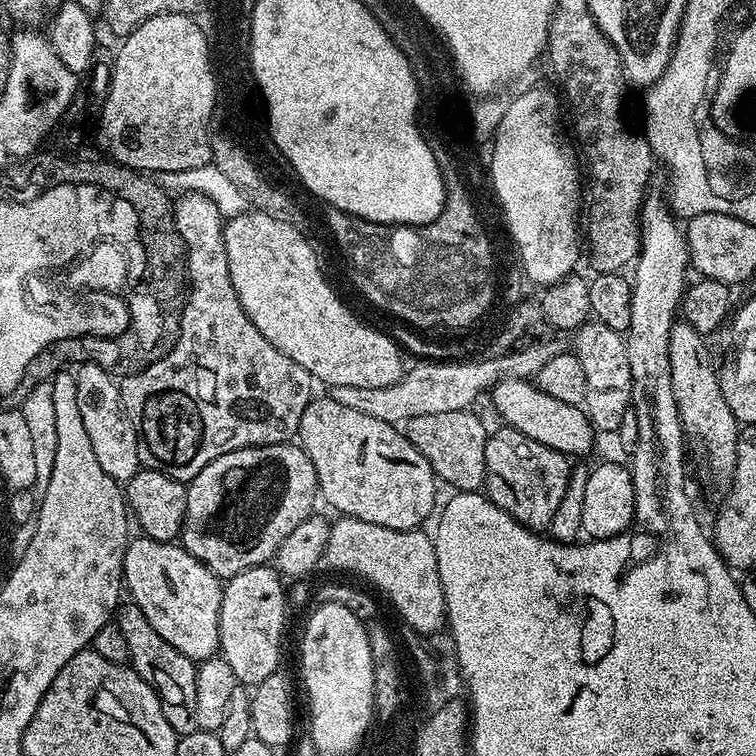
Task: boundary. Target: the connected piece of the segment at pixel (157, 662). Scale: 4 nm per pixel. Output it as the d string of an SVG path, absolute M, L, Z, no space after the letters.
M131 602L119 605L114 616L114 623L122 630L122 638L126 638L128 651L127 663L155 690L162 706L162 714L166 714L166 722L180 736L197 731L194 718L194 698L196 697L196 665L182 650L174 650L150 622L146 622L146 614L142 614L139 606Z

